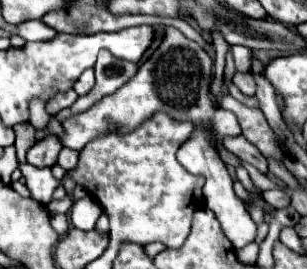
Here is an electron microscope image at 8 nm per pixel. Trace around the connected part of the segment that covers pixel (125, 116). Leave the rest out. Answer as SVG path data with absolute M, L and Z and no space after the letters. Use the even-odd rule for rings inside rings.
M166 26L160 46L144 64L138 66L138 72L114 94L102 98L86 112L64 122L62 126L66 132L64 136L60 136L60 140L72 150L82 150L82 146L86 146L92 138L100 138L112 132L126 134L156 112L166 112L176 120L192 122L194 132L190 134L190 140L182 144L182 150L178 150L176 158L188 172L206 178L206 184L202 188L206 206L216 214L226 238L234 244L234 248L242 248L254 240L256 224L252 222L244 202L234 194L233 180L216 149L218 136L238 136L240 124L232 112L212 102L208 92L210 78L212 58L206 54L206 50L202 50L194 40L188 40L180 30Z

